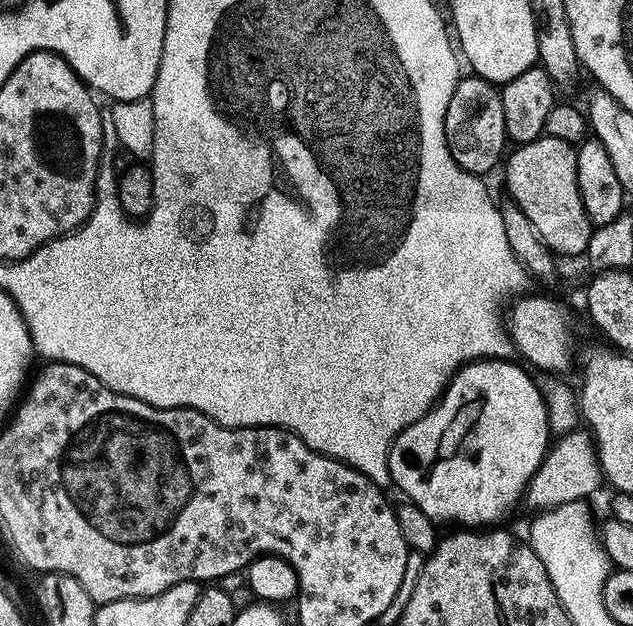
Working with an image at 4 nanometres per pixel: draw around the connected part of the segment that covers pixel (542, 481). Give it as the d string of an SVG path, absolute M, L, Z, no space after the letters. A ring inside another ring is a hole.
M586 429L569 430L551 444L538 471L525 489L524 503L532 511L547 511L568 502L588 499L604 485L603 473L596 459L595 441Z

